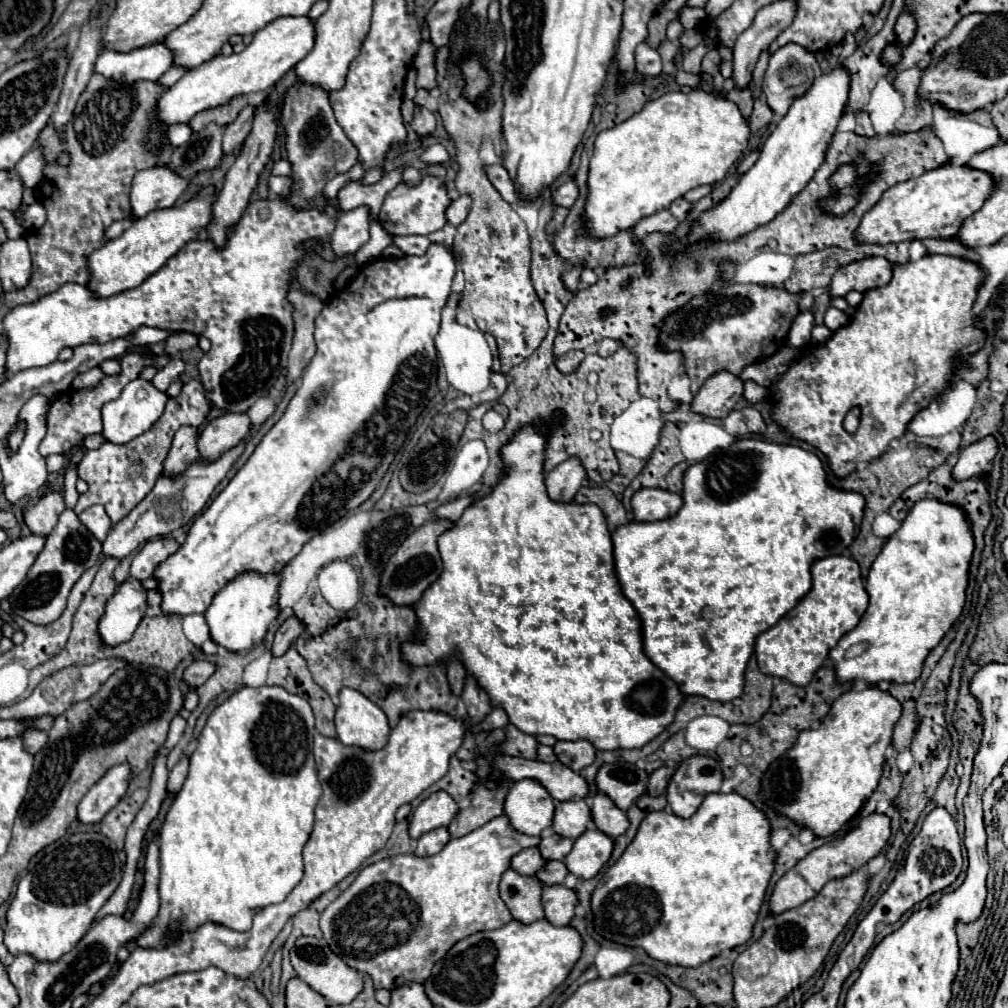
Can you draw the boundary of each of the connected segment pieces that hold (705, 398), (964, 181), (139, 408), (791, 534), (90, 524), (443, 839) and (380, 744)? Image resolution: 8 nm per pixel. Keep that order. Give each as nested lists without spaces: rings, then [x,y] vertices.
[[[720,371],[706,379],[700,391],[694,395],[690,409],[704,417],[726,417],[734,405],[742,399],[742,381],[740,377]]]
[[[942,165],[916,179],[896,183],[896,187],[884,191],[882,199],[864,215],[862,223],[858,225],[856,239],[882,245],[926,237],[952,239],[958,235],[964,219],[974,215],[994,189],[996,183],[992,183],[992,175],[986,171],[976,171],[968,165]]]
[[[140,377],[130,381],[118,399],[114,399],[102,407],[102,419],[104,419],[102,433],[104,433],[104,437],[112,443],[118,443],[118,445],[132,441],[134,437],[148,431],[160,419],[160,415],[164,413],[166,401],[168,401],[168,395],[162,391],[156,391],[156,387],[152,387],[150,381],[144,381]]]
[[[754,437],[738,439],[732,447],[728,447],[728,451],[722,451],[714,457],[710,455],[708,459],[690,465],[683,477],[682,498],[682,509],[674,517],[652,521],[652,523],[632,521],[628,525],[618,527],[612,533],[616,575],[622,585],[622,593],[634,605],[634,609],[638,611],[642,619],[644,651],[648,659],[654,665],[658,665],[666,675],[670,675],[678,683],[684,695],[702,695],[714,701],[730,701],[742,693],[744,671],[746,671],[750,655],[754,653],[752,647],[754,647],[756,635],[776,625],[804,595],[808,595],[808,591],[812,589],[810,569],[816,561],[824,557],[832,557],[832,555],[842,555],[852,545],[852,539],[856,539],[856,531],[860,531],[860,523],[864,519],[866,501],[856,491],[844,491],[844,489],[836,489],[834,485],[830,485],[828,473],[816,453],[806,451],[802,447],[794,447],[786,443],[768,443],[768,441],[754,439]]]
[[[92,505],[92,507],[88,507],[86,511],[82,511],[78,517],[80,517],[80,521],[90,529],[90,533],[92,533],[94,537],[98,537],[100,541],[106,539],[108,531],[110,531],[110,527],[112,527],[112,521],[110,521],[110,517],[106,515],[106,511],[104,511],[102,505]]]
[[[438,827],[434,831],[428,831],[418,839],[418,847],[416,847],[414,855],[420,855],[420,857],[436,855],[448,841],[450,841],[450,833],[446,827]]]
[[[344,687],[340,691],[340,705],[336,707],[336,733],[338,741],[348,747],[380,751],[388,743],[390,725],[378,705],[360,691]]]

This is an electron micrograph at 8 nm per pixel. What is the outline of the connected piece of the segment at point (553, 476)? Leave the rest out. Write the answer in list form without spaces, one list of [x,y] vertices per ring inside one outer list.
[[[568,459],[546,475],[544,483],[546,483],[548,497],[556,503],[572,503],[572,499],[574,499],[576,491],[582,487],[584,479],[586,479],[586,473],[584,473],[584,467],[580,465],[580,461]]]

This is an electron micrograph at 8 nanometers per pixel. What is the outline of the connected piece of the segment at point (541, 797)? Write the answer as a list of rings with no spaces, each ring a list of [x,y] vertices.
[[[522,779],[510,787],[504,813],[516,831],[526,835],[540,835],[552,825],[554,799],[536,779]]]

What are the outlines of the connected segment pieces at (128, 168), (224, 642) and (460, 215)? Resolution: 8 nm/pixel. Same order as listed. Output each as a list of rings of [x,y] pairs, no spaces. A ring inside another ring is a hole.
[[[94,71],[86,91],[76,103],[72,121],[66,125],[66,143],[60,143],[56,135],[42,141],[48,163],[40,181],[40,201],[46,207],[48,221],[36,233],[26,235],[34,271],[28,287],[6,293],[6,305],[10,309],[34,303],[36,299],[58,291],[64,283],[88,283],[88,255],[108,241],[104,235],[106,229],[114,221],[128,217],[132,211],[132,177],[140,169],[158,165],[164,145],[168,143],[164,131],[154,147],[148,143],[148,135],[154,129],[164,129],[156,115],[156,103],[164,91],[168,91],[168,87],[158,81],[116,83]],[[62,149],[68,149],[72,157],[70,167],[54,163],[54,157]]]
[[[244,573],[236,577],[214,597],[204,615],[210,627],[210,637],[216,645],[232,653],[248,653],[258,641],[264,639],[268,625],[278,615],[278,575]]]
[[[460,195],[458,199],[454,199],[454,201],[450,203],[450,207],[446,209],[448,223],[454,225],[454,227],[460,225],[460,223],[466,219],[466,215],[468,215],[470,205],[472,205],[472,197],[470,197],[470,195]]]

